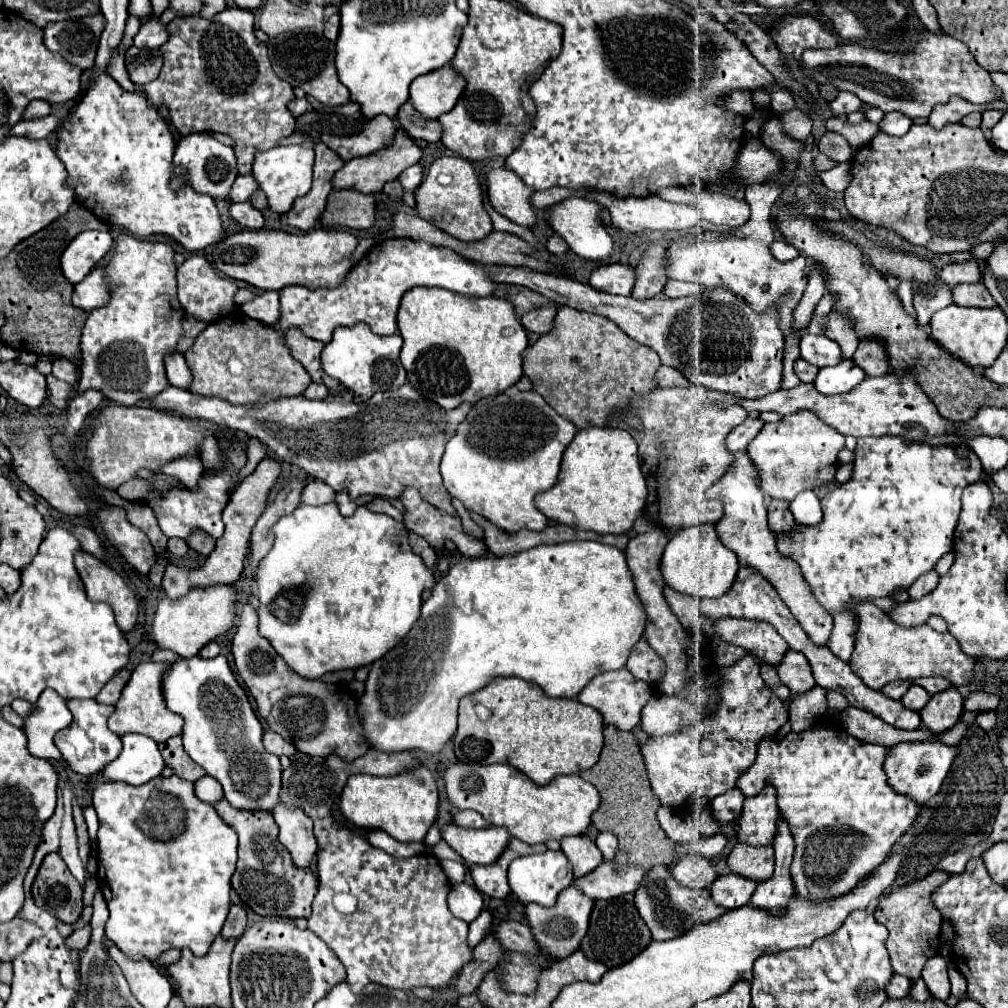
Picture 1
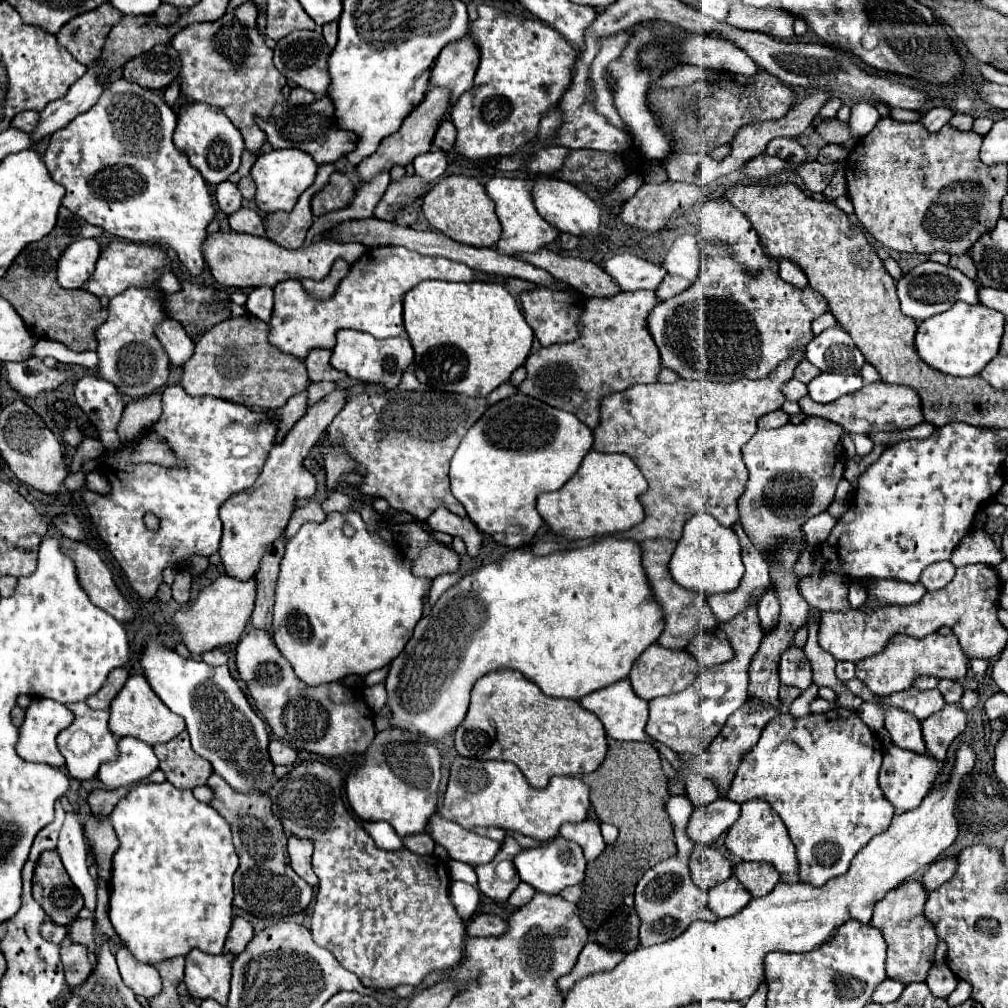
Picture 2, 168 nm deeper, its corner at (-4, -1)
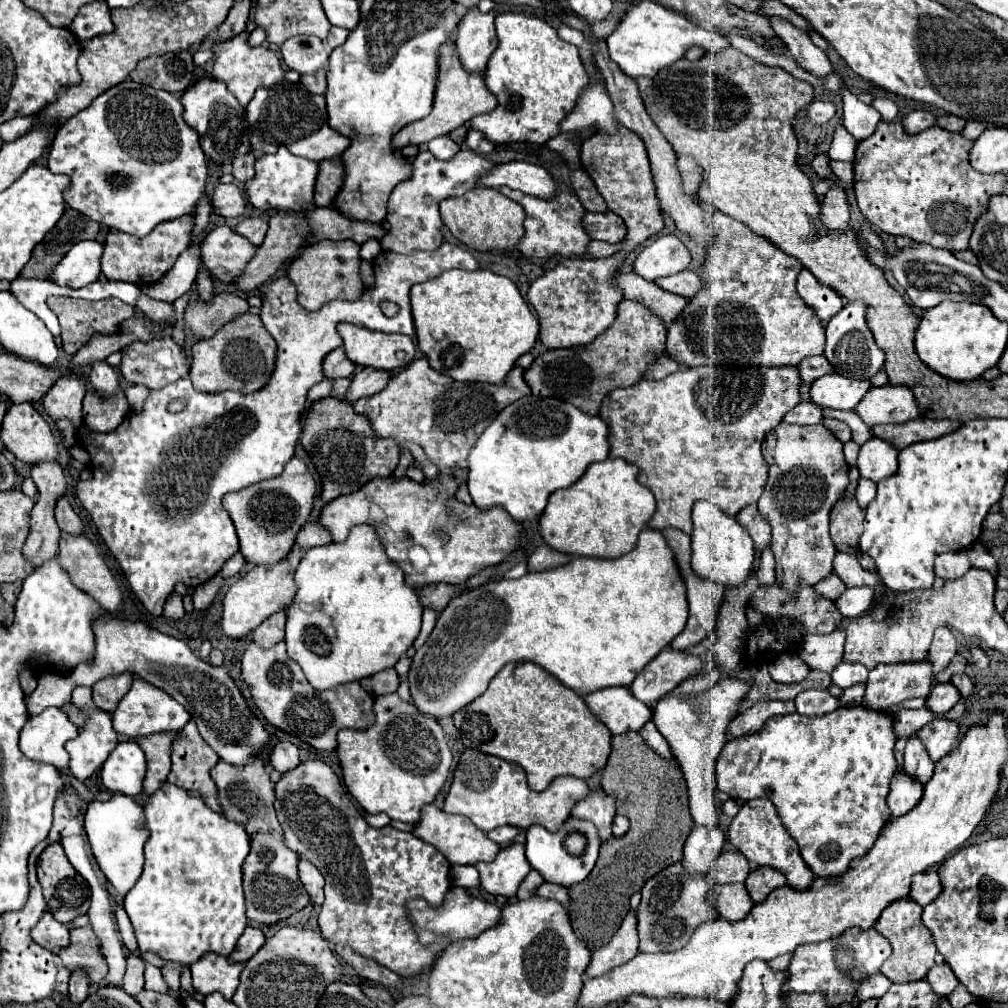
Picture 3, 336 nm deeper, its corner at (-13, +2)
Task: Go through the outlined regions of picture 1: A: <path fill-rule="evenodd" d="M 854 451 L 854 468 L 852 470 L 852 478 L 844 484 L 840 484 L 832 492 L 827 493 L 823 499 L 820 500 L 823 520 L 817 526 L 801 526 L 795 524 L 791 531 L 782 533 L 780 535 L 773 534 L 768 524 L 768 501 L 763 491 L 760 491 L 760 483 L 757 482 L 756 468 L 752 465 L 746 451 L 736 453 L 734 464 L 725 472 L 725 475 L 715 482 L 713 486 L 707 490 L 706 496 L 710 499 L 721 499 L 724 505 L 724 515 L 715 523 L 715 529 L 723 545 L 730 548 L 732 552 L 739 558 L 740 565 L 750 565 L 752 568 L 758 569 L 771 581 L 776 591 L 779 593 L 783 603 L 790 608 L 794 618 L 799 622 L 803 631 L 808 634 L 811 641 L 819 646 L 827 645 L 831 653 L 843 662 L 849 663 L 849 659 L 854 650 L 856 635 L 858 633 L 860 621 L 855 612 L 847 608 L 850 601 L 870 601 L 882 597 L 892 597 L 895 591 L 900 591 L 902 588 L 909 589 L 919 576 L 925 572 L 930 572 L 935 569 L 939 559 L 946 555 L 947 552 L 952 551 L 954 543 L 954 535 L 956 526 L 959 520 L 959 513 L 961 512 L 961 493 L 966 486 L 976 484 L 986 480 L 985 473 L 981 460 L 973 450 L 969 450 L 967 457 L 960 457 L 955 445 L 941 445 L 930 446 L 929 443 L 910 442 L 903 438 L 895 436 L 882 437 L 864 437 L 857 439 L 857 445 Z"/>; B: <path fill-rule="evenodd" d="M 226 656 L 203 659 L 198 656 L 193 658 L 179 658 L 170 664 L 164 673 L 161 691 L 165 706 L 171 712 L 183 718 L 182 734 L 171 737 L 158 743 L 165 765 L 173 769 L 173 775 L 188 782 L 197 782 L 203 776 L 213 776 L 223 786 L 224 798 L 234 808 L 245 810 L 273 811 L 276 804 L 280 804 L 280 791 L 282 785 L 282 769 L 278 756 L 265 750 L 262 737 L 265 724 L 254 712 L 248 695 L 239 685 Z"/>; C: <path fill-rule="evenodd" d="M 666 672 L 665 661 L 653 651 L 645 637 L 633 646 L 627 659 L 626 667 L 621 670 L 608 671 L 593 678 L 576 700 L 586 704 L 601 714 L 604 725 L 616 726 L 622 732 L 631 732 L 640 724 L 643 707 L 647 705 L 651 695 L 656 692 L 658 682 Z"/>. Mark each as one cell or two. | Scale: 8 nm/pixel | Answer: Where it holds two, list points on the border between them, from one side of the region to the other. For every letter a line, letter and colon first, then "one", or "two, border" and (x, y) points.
A: two, border (775, 534), (776, 547), (800, 568), (814, 597), (832, 615), (833, 625), (827, 644)
B: two, border (180, 734), (184, 751), (207, 774)
C: two, border (626, 667), (634, 677), (655, 688)

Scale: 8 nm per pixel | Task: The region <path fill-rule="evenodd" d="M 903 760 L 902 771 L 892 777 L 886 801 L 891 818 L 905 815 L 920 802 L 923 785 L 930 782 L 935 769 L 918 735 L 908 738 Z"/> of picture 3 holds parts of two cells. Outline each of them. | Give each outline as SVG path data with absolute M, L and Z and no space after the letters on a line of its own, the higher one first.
M918 735L910 736L904 752L902 771L909 778L916 779L918 783L926 785L933 776L935 763L925 752L923 742L920 742Z
M897 771L892 777L890 793L886 801L891 818L910 812L920 802L922 795L923 784L909 778L903 771Z

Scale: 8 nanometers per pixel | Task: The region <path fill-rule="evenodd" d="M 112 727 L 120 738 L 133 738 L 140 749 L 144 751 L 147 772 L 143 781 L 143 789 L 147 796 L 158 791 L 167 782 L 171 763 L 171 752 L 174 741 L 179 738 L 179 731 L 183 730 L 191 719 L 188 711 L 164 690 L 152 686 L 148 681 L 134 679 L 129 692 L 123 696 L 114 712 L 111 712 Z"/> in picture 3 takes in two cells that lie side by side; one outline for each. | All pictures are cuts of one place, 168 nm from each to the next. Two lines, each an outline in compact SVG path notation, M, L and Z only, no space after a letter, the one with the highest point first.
M134 679L129 692L123 696L114 712L111 712L112 727L120 738L129 740L150 736L159 732L181 731L191 719L188 711L164 690L152 686L148 681Z
M179 731L159 732L135 739L146 757L147 772L143 781L143 789L149 797L167 782L172 745L177 738L179 738Z

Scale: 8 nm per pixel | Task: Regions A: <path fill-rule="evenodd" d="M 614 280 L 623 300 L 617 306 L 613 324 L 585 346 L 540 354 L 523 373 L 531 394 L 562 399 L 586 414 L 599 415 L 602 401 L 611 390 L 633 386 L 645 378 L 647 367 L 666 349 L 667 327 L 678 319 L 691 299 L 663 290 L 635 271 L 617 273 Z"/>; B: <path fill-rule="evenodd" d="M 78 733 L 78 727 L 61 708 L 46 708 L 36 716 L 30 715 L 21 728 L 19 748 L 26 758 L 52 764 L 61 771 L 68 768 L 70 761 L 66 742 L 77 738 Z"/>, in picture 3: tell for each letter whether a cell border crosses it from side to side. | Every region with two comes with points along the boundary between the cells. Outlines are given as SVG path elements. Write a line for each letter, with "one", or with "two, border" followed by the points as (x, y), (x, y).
A: two, border (623, 299), (629, 298), (639, 301), (655, 314), (666, 327)
B: one

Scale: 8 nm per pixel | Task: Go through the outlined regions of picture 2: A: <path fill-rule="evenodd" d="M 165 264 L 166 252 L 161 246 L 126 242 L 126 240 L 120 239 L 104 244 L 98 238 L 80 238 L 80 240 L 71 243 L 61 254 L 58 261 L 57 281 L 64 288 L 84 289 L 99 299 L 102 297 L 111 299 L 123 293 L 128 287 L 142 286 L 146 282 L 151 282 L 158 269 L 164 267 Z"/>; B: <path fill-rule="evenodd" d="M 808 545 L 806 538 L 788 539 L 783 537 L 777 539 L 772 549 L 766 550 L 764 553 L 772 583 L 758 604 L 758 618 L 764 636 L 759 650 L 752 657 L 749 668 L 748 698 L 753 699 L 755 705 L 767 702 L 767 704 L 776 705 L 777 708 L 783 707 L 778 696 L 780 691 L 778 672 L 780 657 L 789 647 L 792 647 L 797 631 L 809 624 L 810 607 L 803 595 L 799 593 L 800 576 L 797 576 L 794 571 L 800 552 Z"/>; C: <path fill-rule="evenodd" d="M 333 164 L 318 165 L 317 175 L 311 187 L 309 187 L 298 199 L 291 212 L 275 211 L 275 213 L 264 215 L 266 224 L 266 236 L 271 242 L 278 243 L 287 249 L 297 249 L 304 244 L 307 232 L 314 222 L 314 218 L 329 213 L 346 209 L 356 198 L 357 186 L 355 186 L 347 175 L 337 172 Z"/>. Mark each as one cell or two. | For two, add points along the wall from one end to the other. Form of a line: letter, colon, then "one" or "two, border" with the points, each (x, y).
A: two, border (104, 244), (97, 257), (94, 270), (84, 283), (83, 288)
B: two, border (772, 582), (777, 595), (779, 616), (775, 626), (764, 634)
C: two, border (336, 172), (311, 199), (310, 208), (314, 217)

